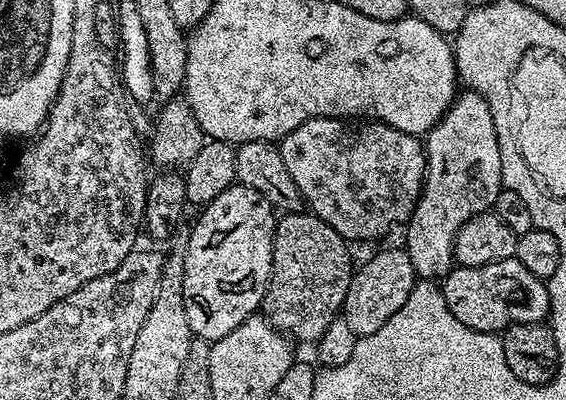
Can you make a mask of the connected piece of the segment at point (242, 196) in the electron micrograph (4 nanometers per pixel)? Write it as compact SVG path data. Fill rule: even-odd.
M235 182L199 212L202 213L198 221L190 228L184 258L184 314L188 314L188 326L197 339L199 336L205 342L213 342L232 334L240 322L255 315L262 307L262 299L270 284L276 209L263 196L256 194L256 190Z

